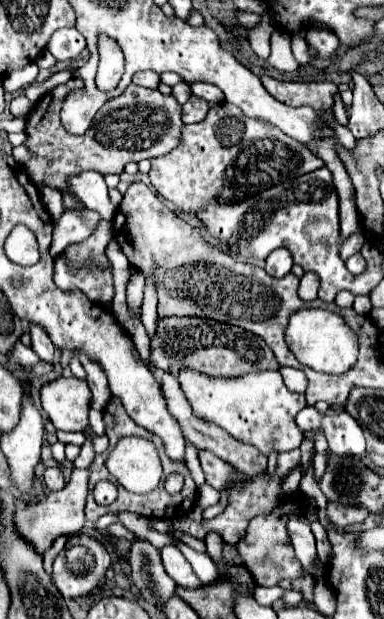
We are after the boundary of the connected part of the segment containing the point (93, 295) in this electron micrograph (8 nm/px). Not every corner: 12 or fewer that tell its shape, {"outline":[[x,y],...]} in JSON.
{"outline":[[64,254],[54,258],[54,282],[92,302],[114,296],[110,270],[68,274]]}

